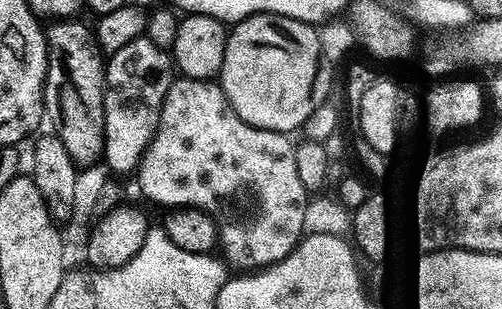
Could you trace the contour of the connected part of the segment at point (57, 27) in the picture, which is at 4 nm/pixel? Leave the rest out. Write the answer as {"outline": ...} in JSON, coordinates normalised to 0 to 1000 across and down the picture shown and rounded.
{"outline":[[[116,58],[90,81],[92,107],[92,278],[94,301],[116,307],[116,417],[112,437],[149,534],[189,528],[203,498],[203,291],[207,282],[207,201],[189,155],[181,94],[169,91],[155,58]]]}

